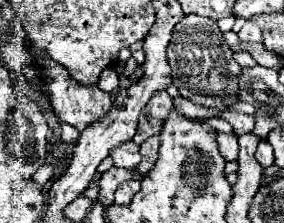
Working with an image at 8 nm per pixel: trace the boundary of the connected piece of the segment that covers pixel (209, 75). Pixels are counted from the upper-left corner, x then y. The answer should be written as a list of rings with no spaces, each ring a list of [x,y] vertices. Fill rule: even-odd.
[[[185,16],[173,28],[171,44],[167,46],[167,60],[173,70],[173,84],[177,86],[179,94],[193,104],[225,112],[231,104],[239,102],[237,76],[241,72],[241,66],[235,62],[233,52],[223,40],[223,34],[215,20],[203,16]]]

